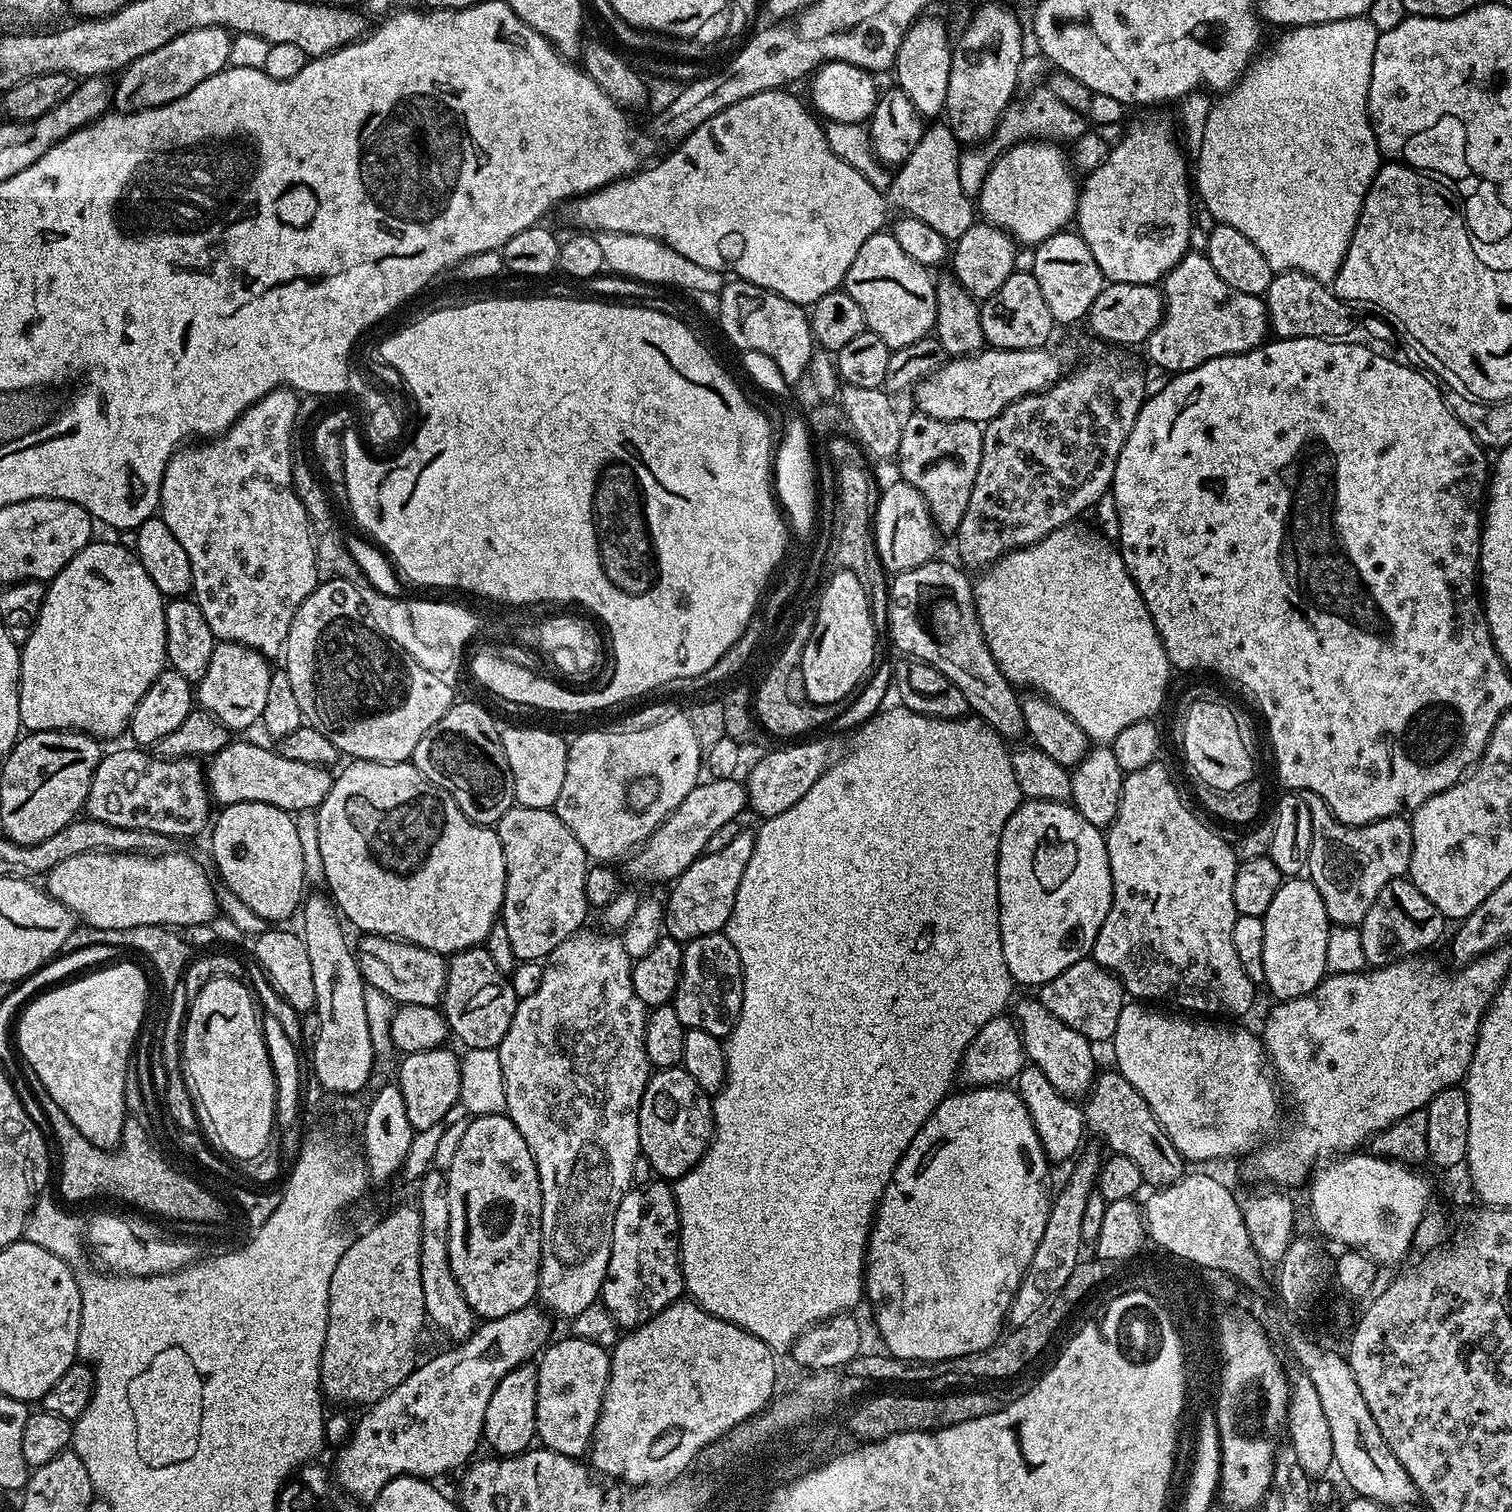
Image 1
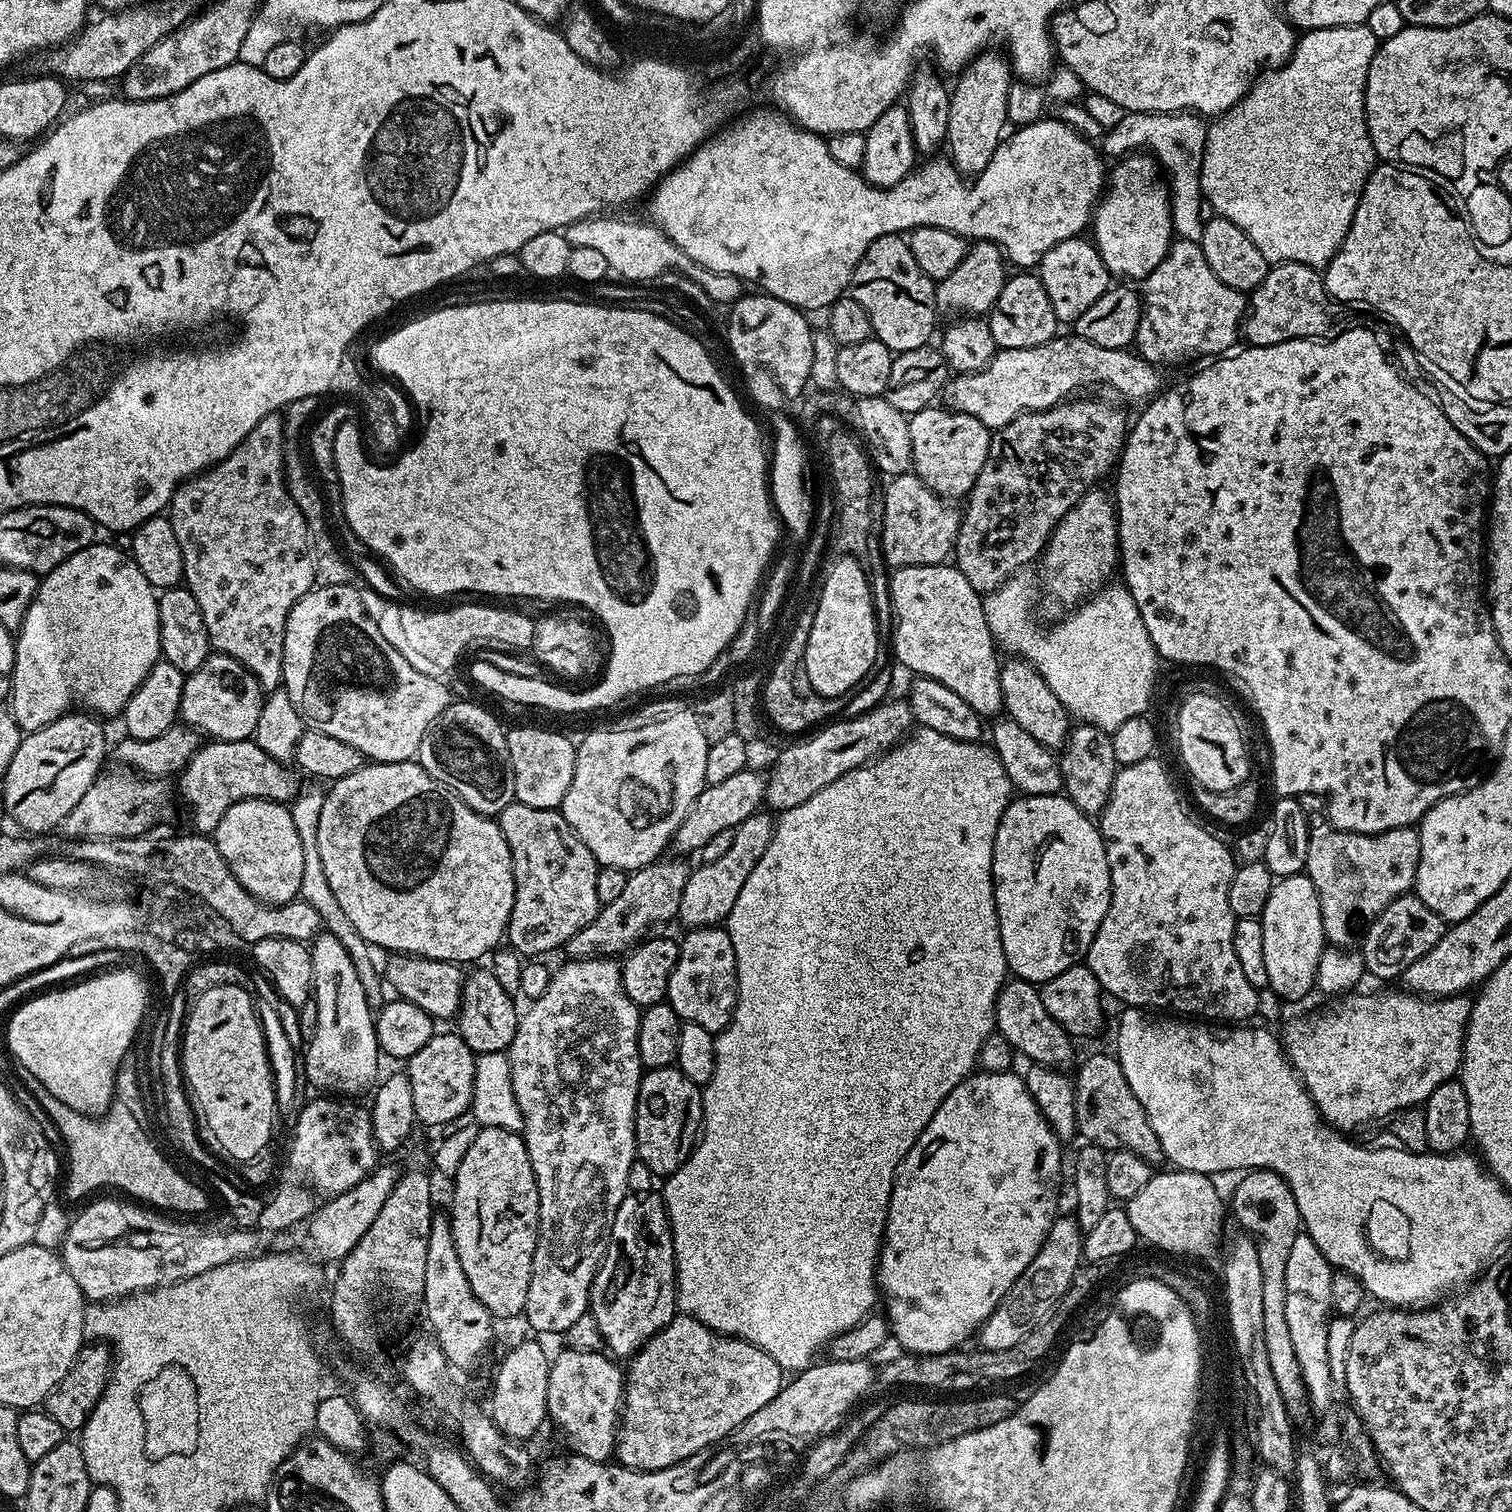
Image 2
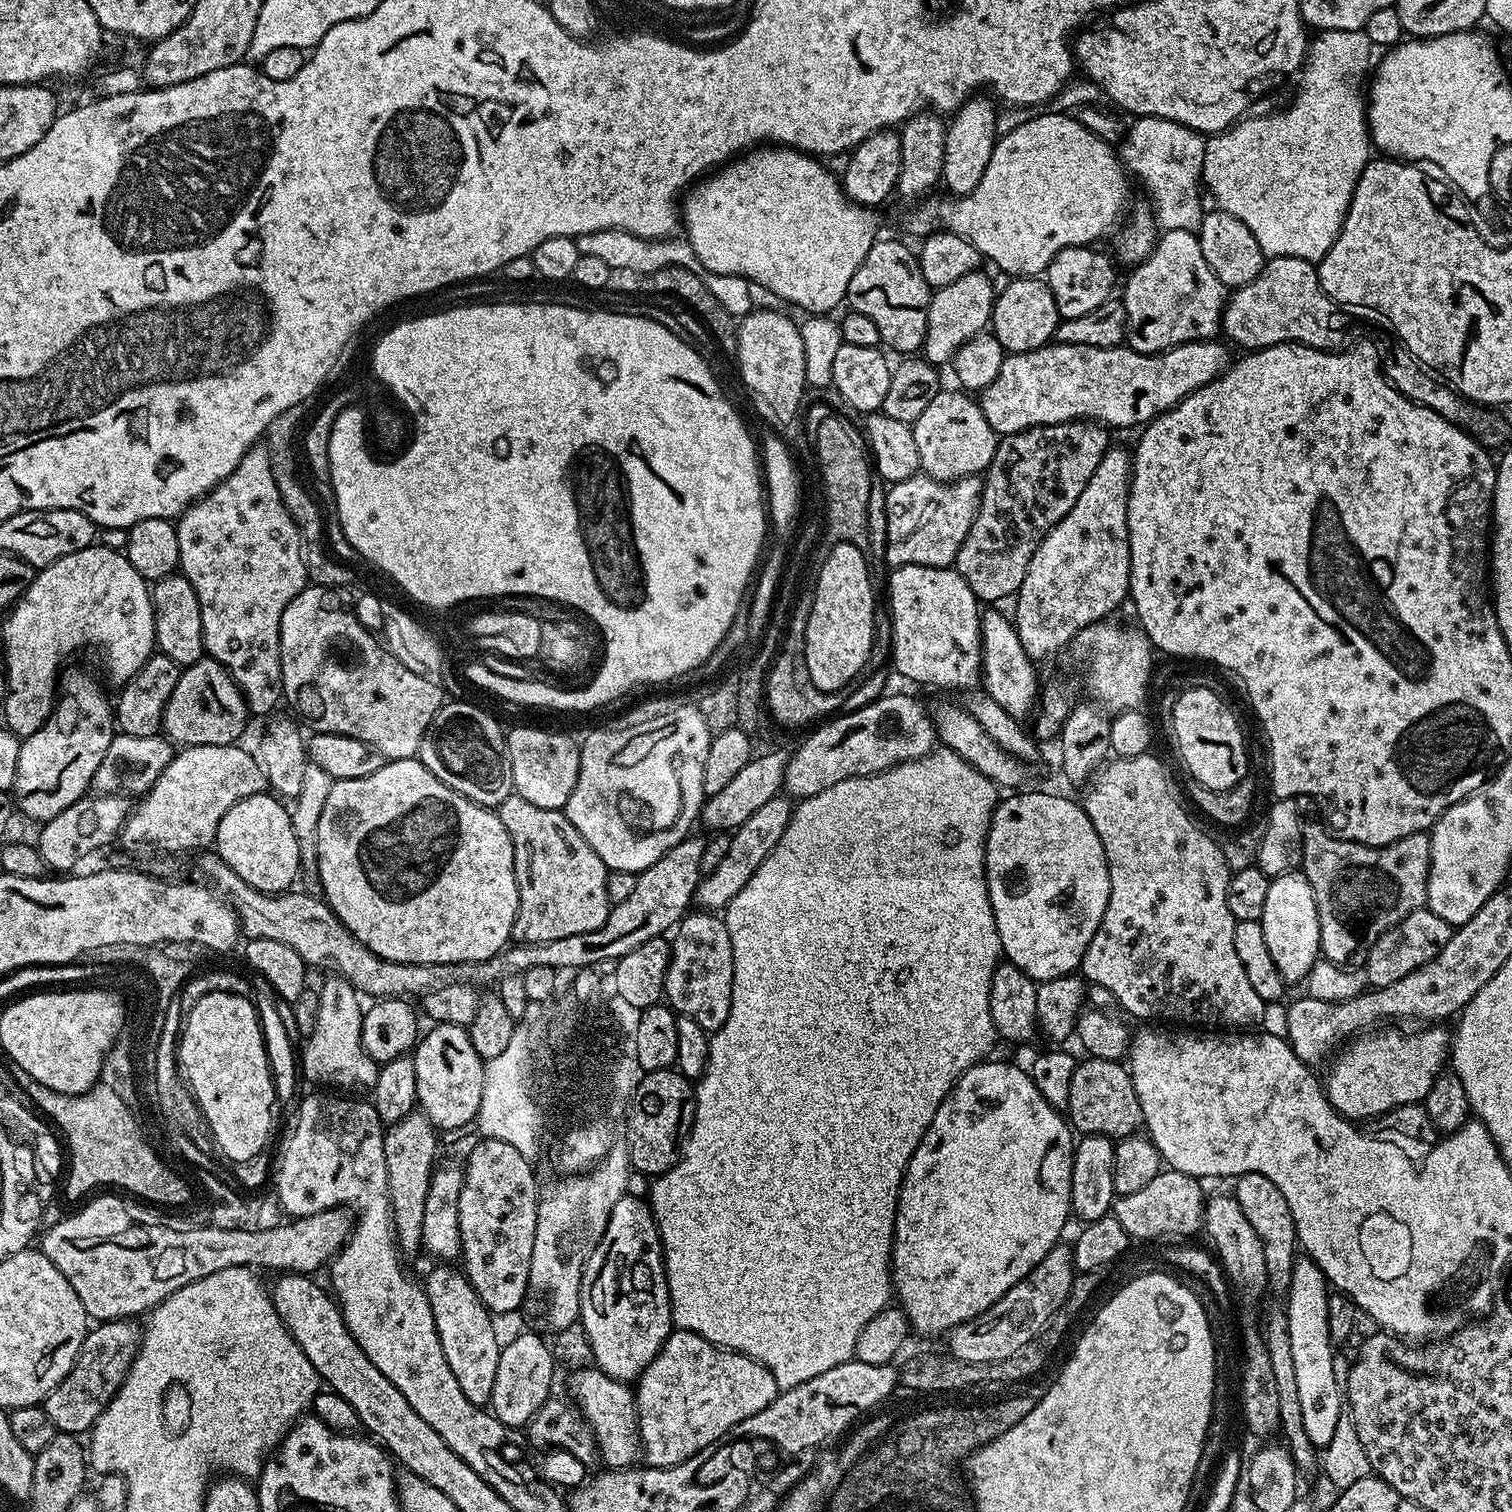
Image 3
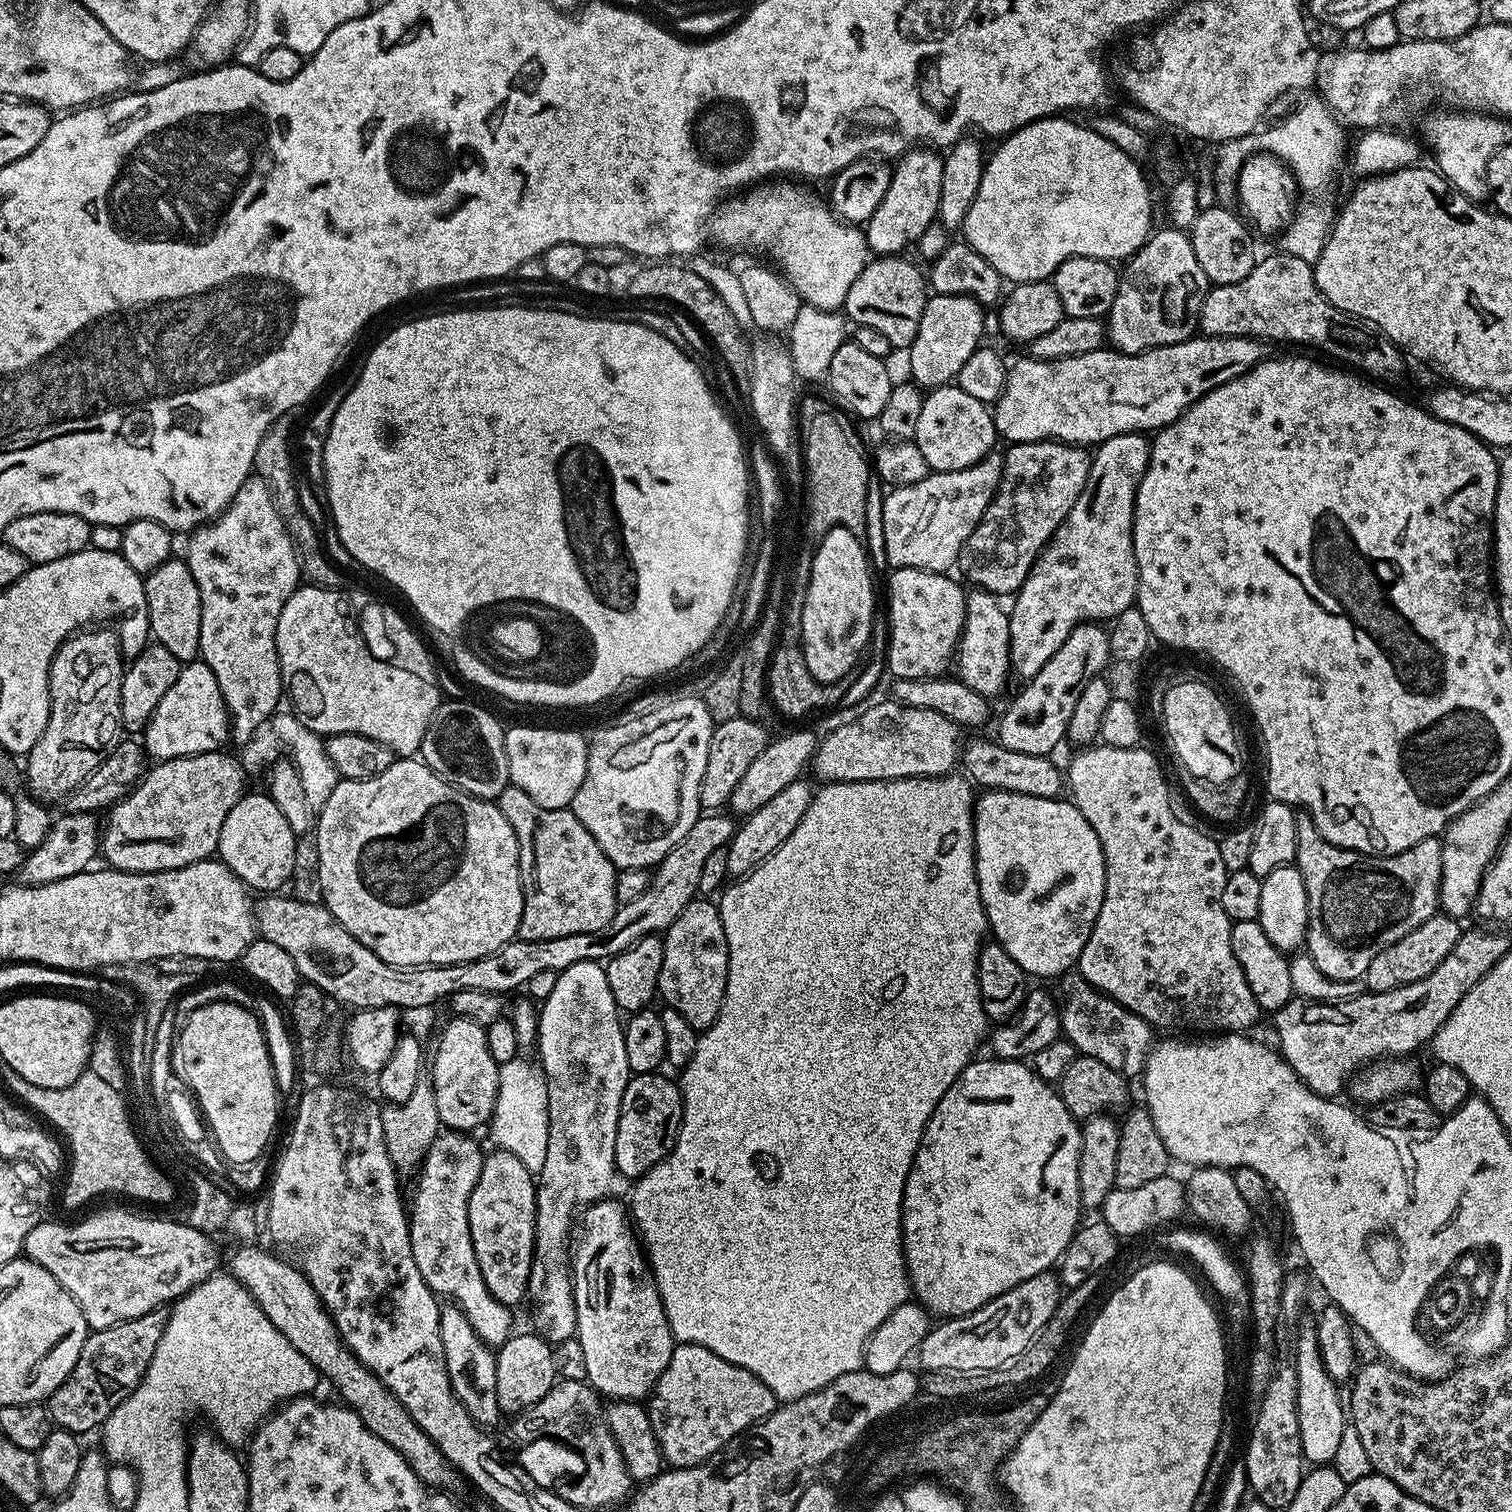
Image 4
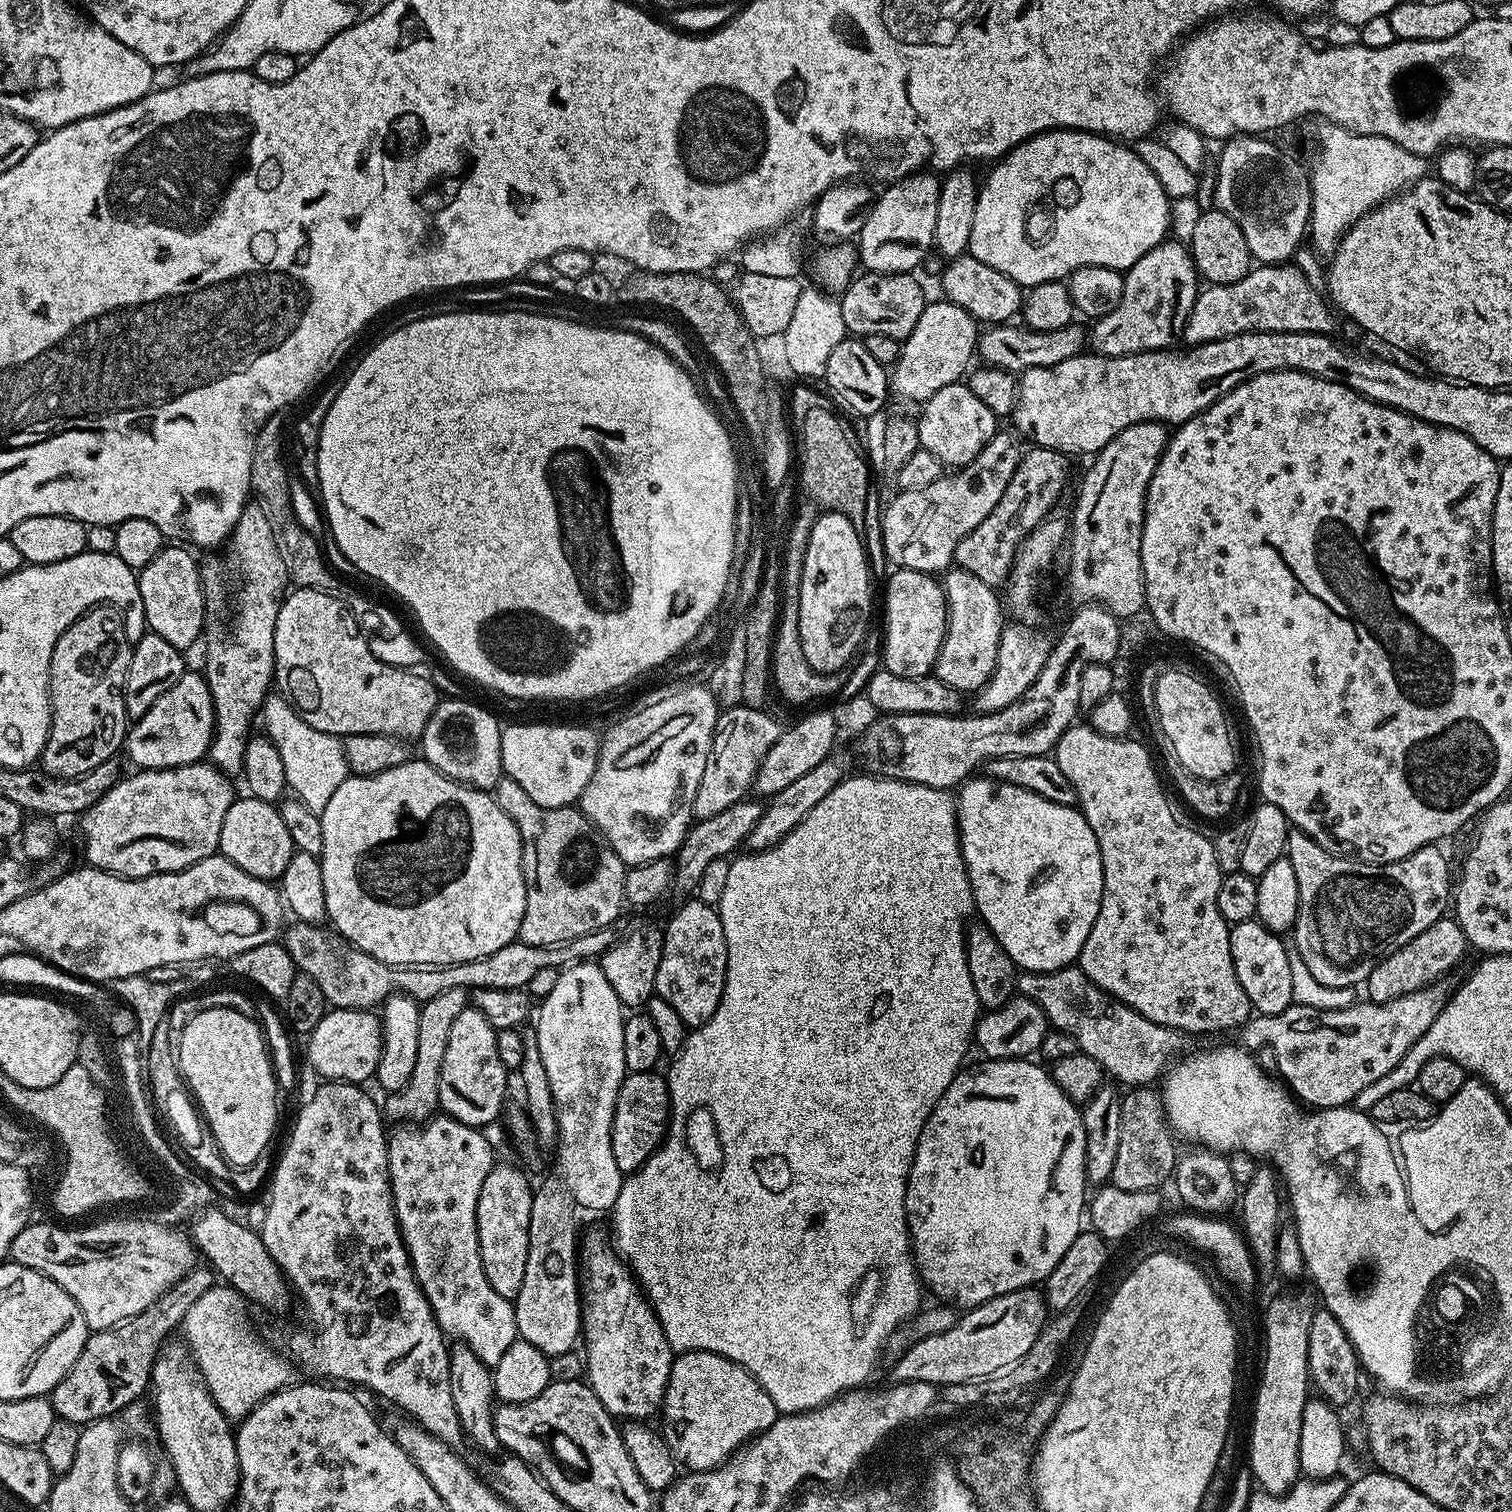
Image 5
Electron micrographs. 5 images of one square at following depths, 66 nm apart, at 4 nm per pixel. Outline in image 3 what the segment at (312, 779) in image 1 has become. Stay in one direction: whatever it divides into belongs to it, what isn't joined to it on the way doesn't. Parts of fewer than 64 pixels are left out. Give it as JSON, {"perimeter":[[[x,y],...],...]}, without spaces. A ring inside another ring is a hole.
{"perimeter":[[[239,743],[227,744],[226,746],[194,746],[193,744],[181,747],[175,753],[170,762],[170,766],[166,766],[166,770],[162,770],[162,774],[158,778],[158,782],[154,782],[154,786],[149,792],[144,793],[140,804],[131,809],[128,814],[128,820],[124,824],[124,828],[118,837],[118,844],[125,853],[133,854],[132,852],[144,852],[140,854],[181,854],[180,852],[192,852],[191,854],[199,853],[201,850],[208,850],[216,843],[216,835],[218,834],[218,822],[222,818],[222,814],[226,814],[226,810],[230,810],[230,806],[234,806],[238,802],[242,802],[242,798],[250,798],[254,794],[265,791],[268,788],[268,778],[264,770],[264,765],[260,763],[255,755],[252,756],[246,749],[240,748]]]}

